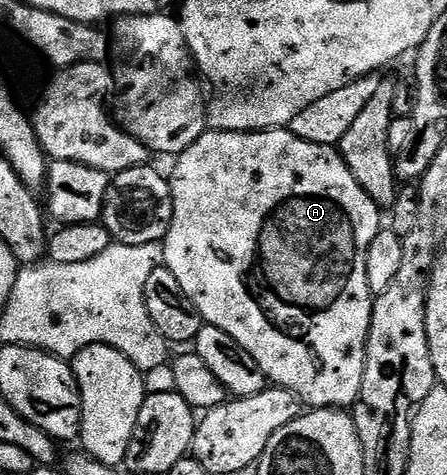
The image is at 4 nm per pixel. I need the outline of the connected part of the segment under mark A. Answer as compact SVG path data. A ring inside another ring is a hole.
M288 128L275 130L251 130L249 132L227 132L226 130L206 129L181 154L176 155L173 174L168 175L169 187L173 193L173 219L171 228L164 240L165 261L163 265L179 280L179 288L195 304L201 314L202 323L223 328L239 348L255 356L255 364L263 368L266 379L272 385L290 390L300 398L306 407L319 410L349 408L361 395L363 372L365 371L365 345L369 339L369 325L373 315L375 295L367 284L367 248L371 240L383 228L382 211L363 192L361 185L351 176L347 164L341 158L340 149L323 144L307 144L299 140Z

